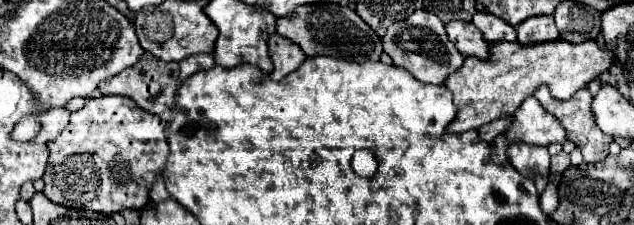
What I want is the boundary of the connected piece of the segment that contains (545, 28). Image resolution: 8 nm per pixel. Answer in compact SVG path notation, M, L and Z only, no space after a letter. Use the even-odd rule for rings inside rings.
M534 16L530 20L524 20L518 28L518 40L522 44L534 44L534 42L548 42L560 38L560 32L554 24L554 16Z

